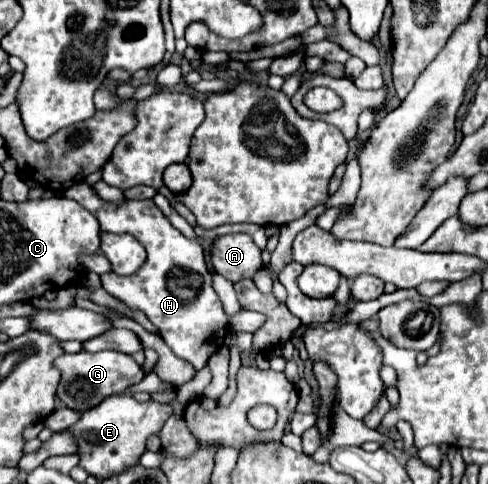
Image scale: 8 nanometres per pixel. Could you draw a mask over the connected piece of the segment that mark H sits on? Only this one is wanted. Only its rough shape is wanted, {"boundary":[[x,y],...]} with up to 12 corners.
{"boundary":[[78,200],[148,252],[102,288],[142,310],[170,348],[210,358],[228,334],[202,246],[152,200]]}

